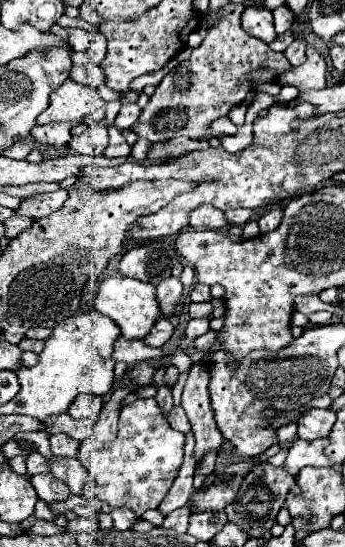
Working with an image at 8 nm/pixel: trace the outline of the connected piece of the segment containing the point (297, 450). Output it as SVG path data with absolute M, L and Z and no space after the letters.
M295 439L289 445L289 453L287 453L287 459L283 463L283 469L289 471L289 475L295 477L297 471L301 471L307 465L311 465L311 467L329 467L329 461L323 453L327 443L329 443L329 439L315 439L315 441Z

